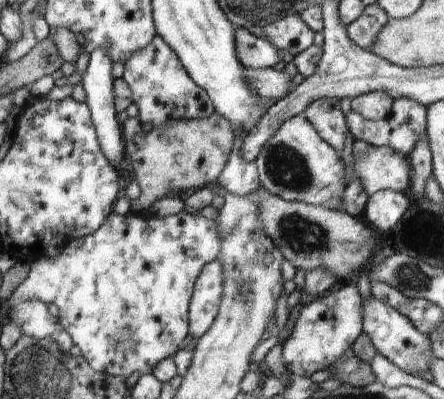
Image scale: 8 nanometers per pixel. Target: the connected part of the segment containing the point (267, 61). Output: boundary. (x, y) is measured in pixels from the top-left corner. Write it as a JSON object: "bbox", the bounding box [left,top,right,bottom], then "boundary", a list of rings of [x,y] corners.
{"bbox":[237,29,281,70],"boundary":[[[247,29],[237,30],[237,54],[245,69],[264,70],[281,67],[278,49],[267,39],[257,38]]]}

